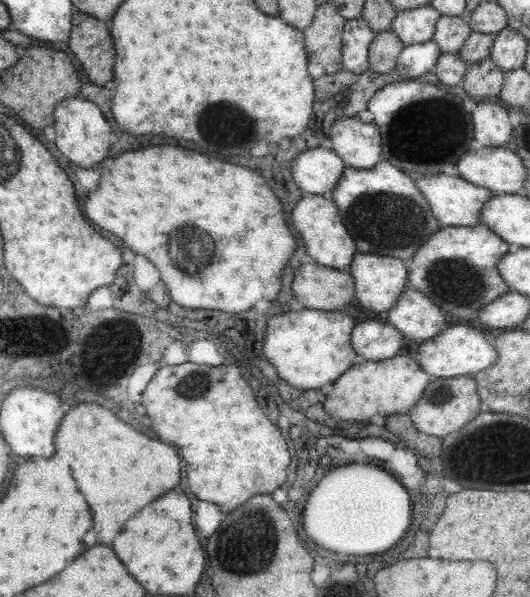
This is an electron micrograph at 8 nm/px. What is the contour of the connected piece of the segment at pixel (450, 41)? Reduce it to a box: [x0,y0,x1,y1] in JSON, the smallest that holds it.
[432,16,470,53]

